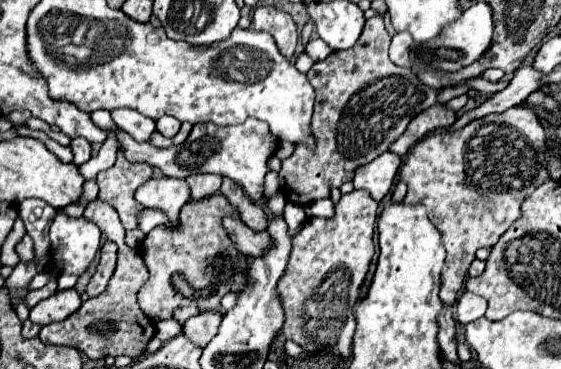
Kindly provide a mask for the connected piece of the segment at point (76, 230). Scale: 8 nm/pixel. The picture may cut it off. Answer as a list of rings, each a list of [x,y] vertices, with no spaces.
[[[57,214],[51,228],[49,228],[49,234],[51,234],[51,258],[55,258],[55,264],[51,270],[47,272],[41,272],[37,276],[33,276],[31,284],[27,284],[29,290],[37,290],[37,288],[43,288],[51,276],[59,276],[59,274],[77,274],[81,276],[89,262],[95,258],[97,250],[100,249],[101,244],[101,230],[97,228],[95,222],[87,220],[87,218],[67,218],[65,214]]]

